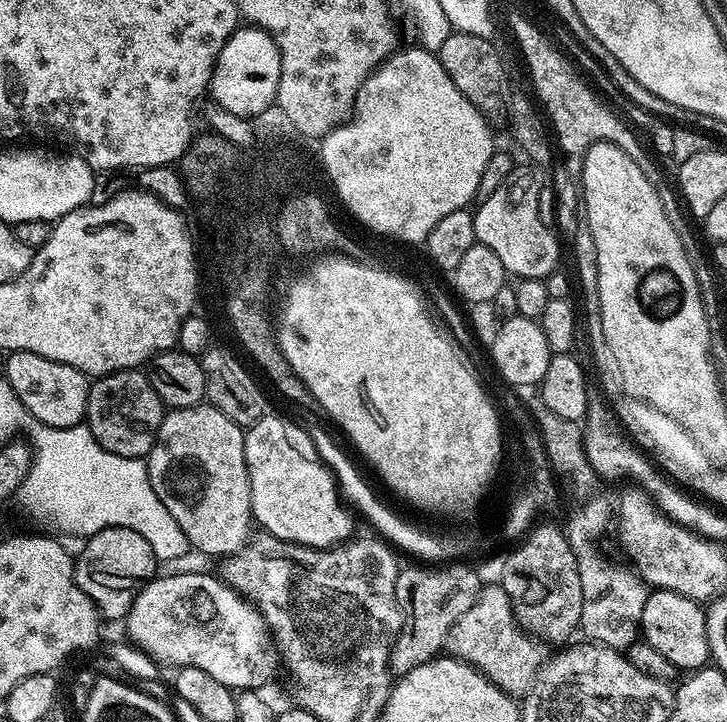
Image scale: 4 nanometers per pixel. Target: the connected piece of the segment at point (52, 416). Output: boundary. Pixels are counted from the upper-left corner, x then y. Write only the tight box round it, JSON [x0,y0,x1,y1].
[4,352,89,428]

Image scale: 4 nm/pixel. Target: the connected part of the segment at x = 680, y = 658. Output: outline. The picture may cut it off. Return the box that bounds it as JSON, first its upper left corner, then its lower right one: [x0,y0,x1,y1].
[640,591,710,670]

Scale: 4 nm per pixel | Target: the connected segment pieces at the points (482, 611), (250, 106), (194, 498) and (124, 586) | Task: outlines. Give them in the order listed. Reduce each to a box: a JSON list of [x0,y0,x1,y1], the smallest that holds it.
[[446,582,550,698],[210,26,280,118],[146,402,254,558],[74,528,158,621]]

